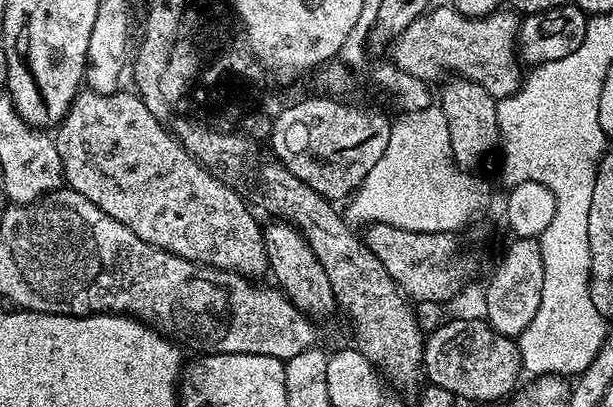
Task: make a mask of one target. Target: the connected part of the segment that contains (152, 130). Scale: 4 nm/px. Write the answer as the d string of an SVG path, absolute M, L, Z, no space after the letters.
M120 90L111 96L80 91L56 128L59 129L55 132L53 146L63 163L66 187L89 198L89 202L105 210L109 218L117 218L117 222L129 226L137 238L195 264L220 268L222 272L259 278L262 272L268 271L263 228L247 209L246 202L229 185L206 172L198 164L200 161L174 136L175 141L157 118L153 118L145 102L134 91Z

